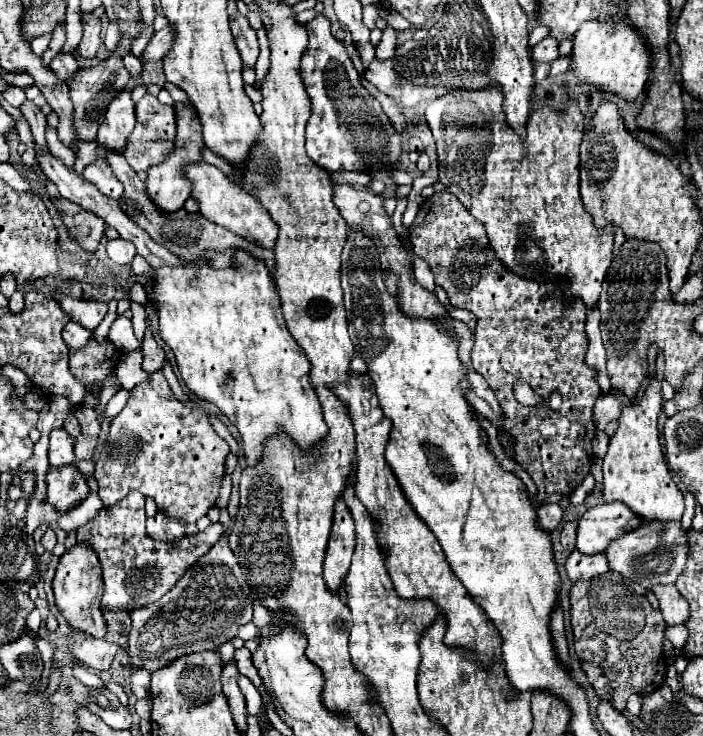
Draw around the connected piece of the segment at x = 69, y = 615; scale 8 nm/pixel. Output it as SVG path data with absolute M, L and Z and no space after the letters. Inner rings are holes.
M77 543L71 549L67 549L57 563L57 573L53 579L55 603L71 627L85 631L97 639L103 639L107 635L107 625L99 611L101 591L103 591L101 567L99 567L99 557L95 555L95 551L91 551L91 547L87 547L87 543Z

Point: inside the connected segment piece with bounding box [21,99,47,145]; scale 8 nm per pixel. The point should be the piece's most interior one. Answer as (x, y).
(36, 117)

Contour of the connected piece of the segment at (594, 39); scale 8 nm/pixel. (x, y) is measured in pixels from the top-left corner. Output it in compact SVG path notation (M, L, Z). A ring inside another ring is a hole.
M617 11L611 19L591 19L579 27L573 39L571 55L573 73L587 83L595 83L603 89L611 89L627 99L635 99L643 93L645 83L651 77L651 49L645 45L643 35L629 25L625 13Z

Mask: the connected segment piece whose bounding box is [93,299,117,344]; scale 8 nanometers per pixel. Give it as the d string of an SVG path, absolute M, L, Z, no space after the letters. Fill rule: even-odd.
M112 299L108 303L108 312L102 322L93 330L93 337L101 344L108 342L108 333L111 325L117 318L117 301Z

